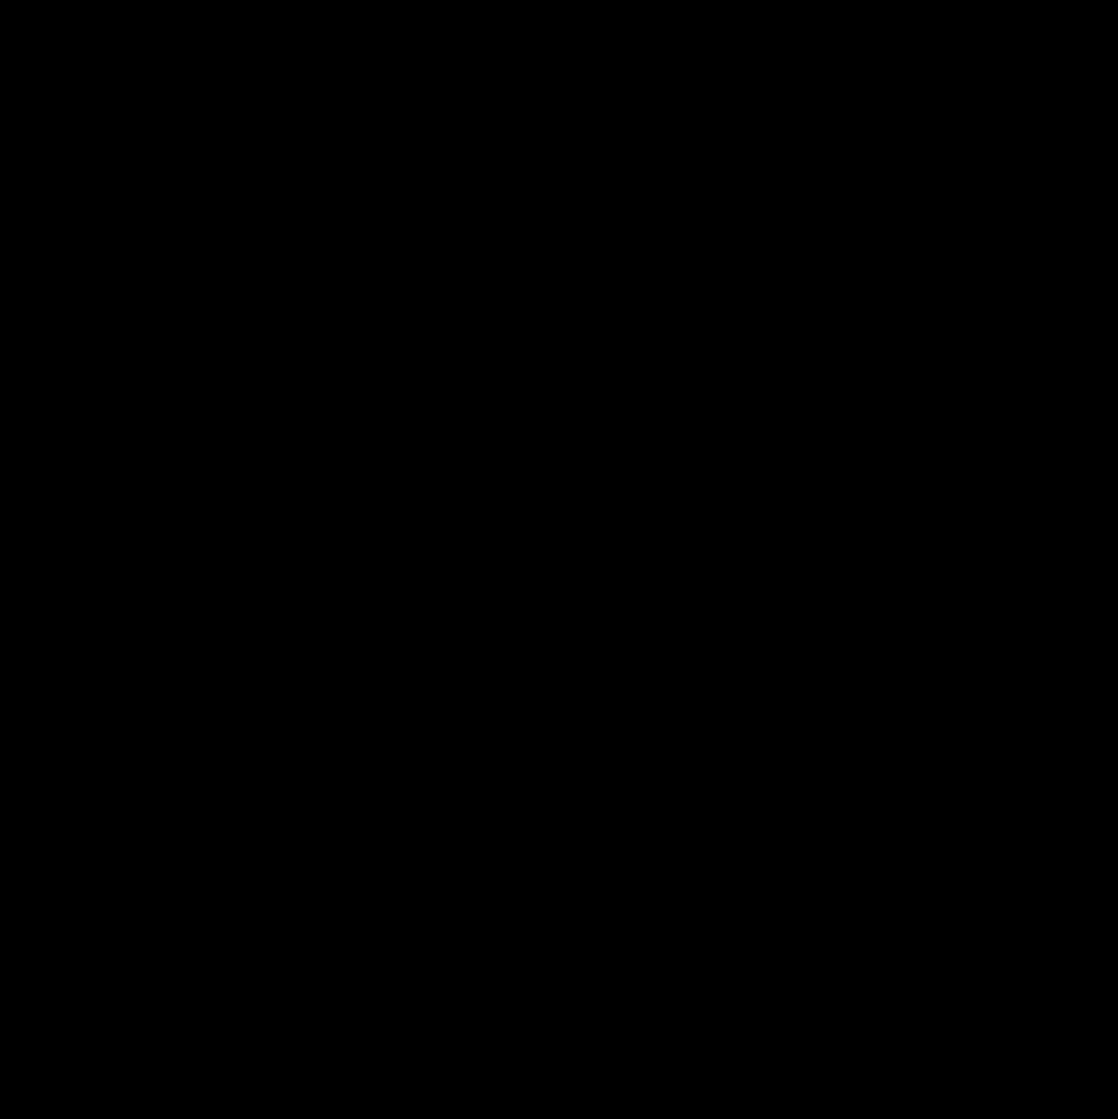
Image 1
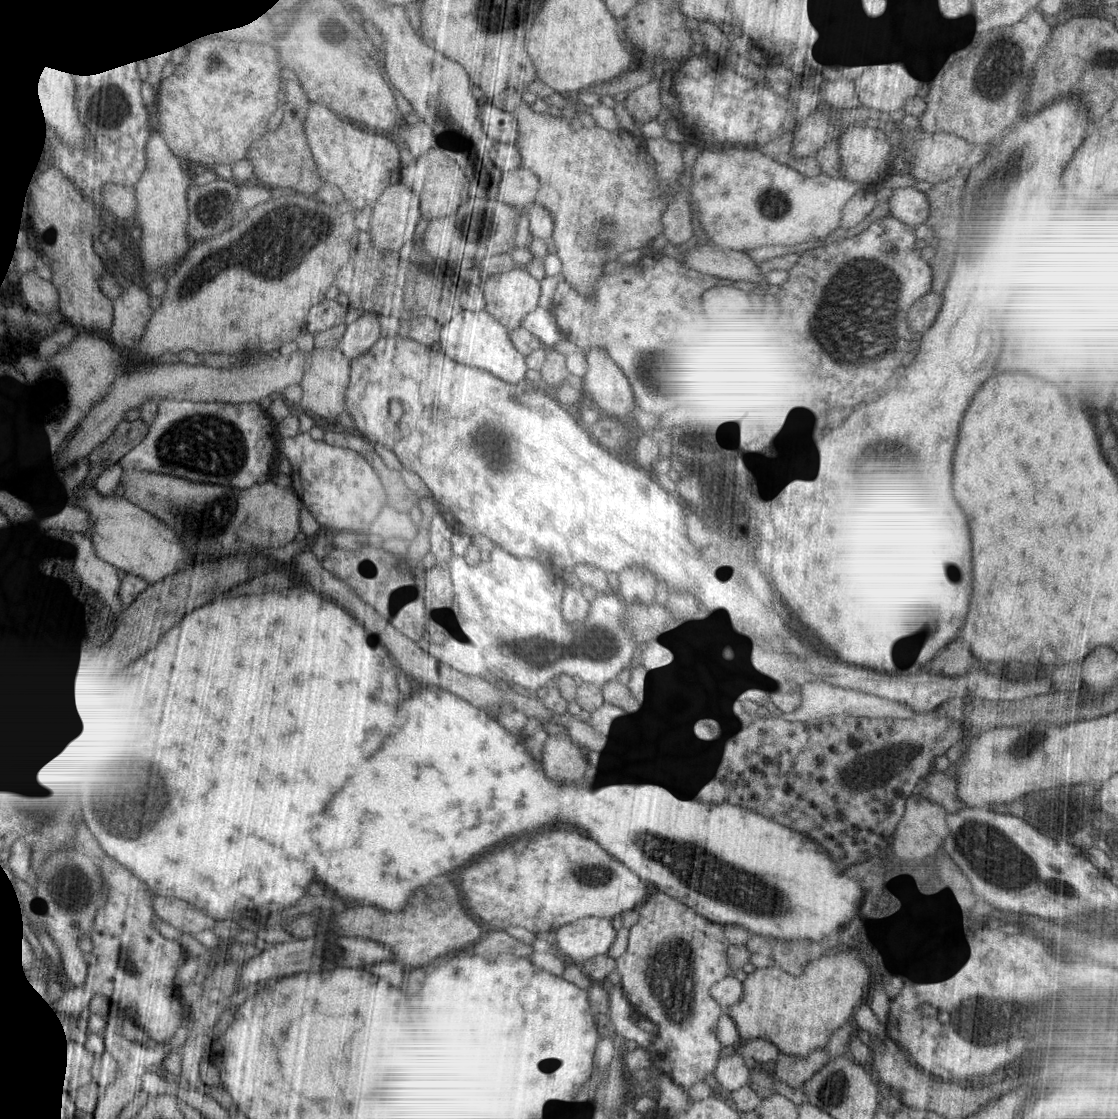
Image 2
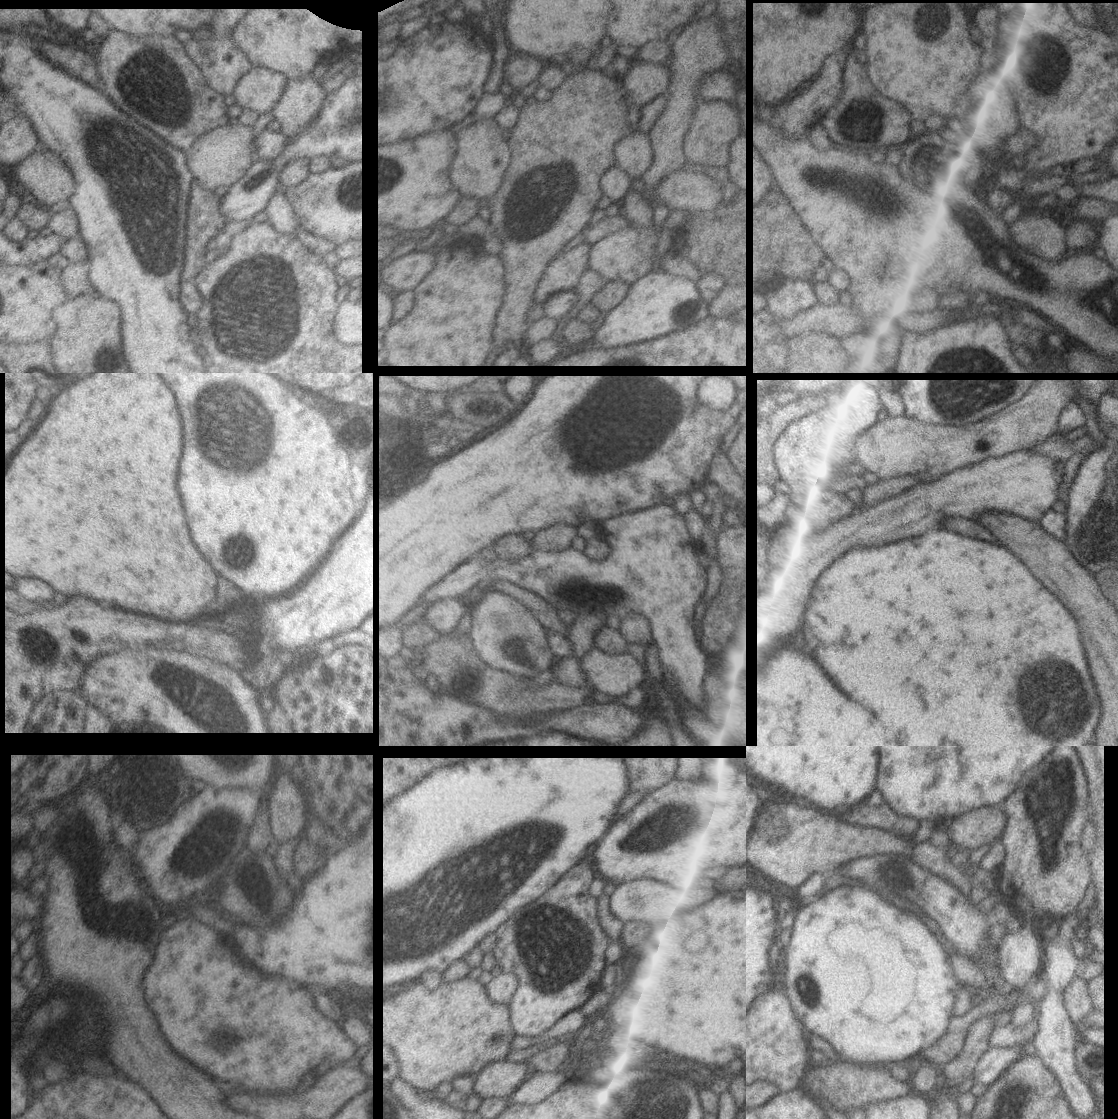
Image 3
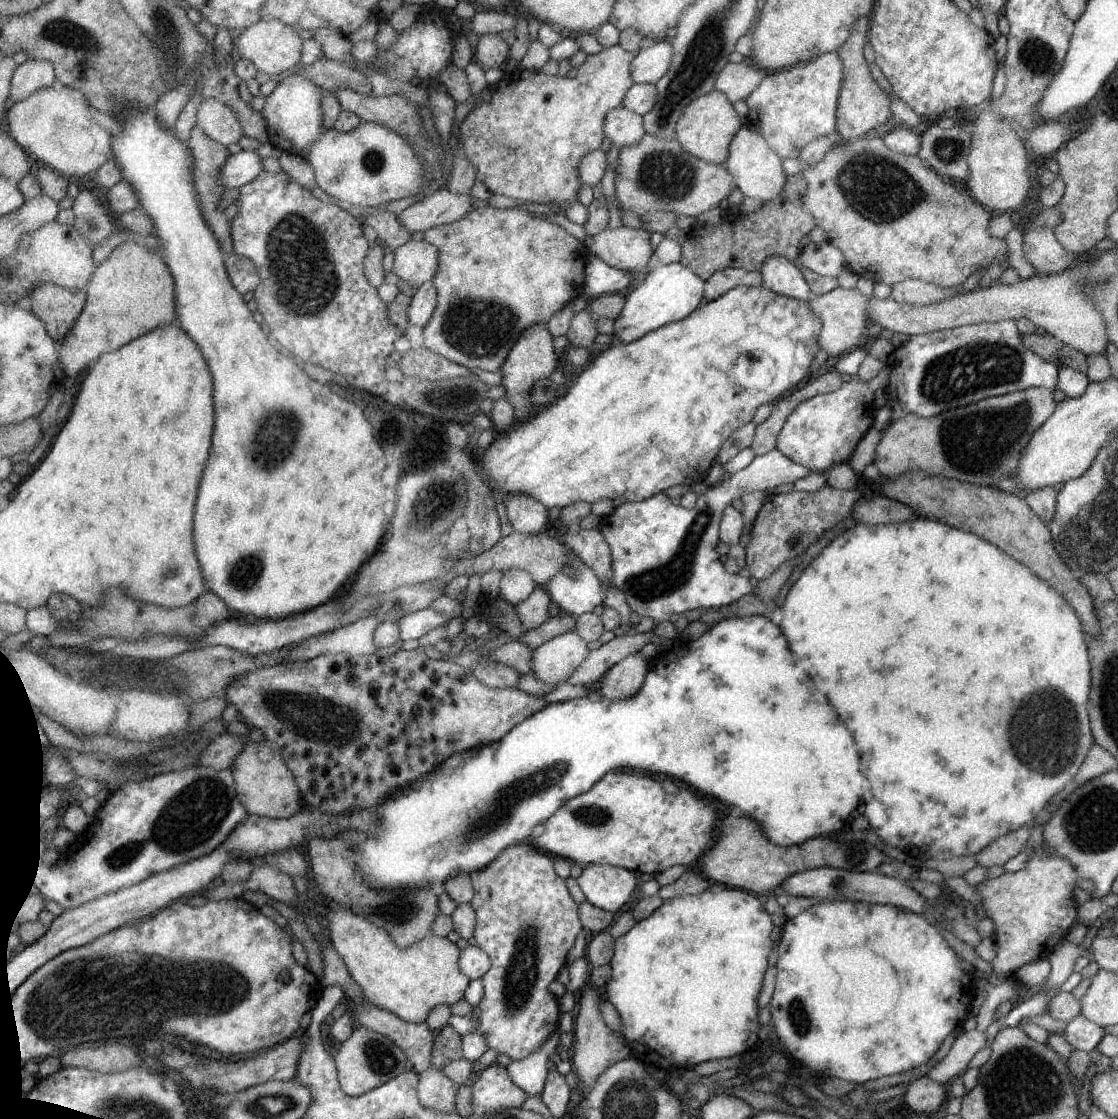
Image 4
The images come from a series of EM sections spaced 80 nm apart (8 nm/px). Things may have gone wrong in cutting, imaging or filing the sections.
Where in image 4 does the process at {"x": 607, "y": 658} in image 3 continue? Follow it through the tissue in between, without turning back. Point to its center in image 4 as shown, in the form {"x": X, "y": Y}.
{"x": 552, "y": 662}

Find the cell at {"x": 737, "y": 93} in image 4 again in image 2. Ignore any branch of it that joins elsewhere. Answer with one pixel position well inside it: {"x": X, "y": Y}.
{"x": 417, "y": 139}

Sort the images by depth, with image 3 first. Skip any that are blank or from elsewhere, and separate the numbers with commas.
3, 2, 4

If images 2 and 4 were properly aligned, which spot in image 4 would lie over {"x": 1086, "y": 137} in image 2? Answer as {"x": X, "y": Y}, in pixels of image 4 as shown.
{"x": 82, "y": 108}

